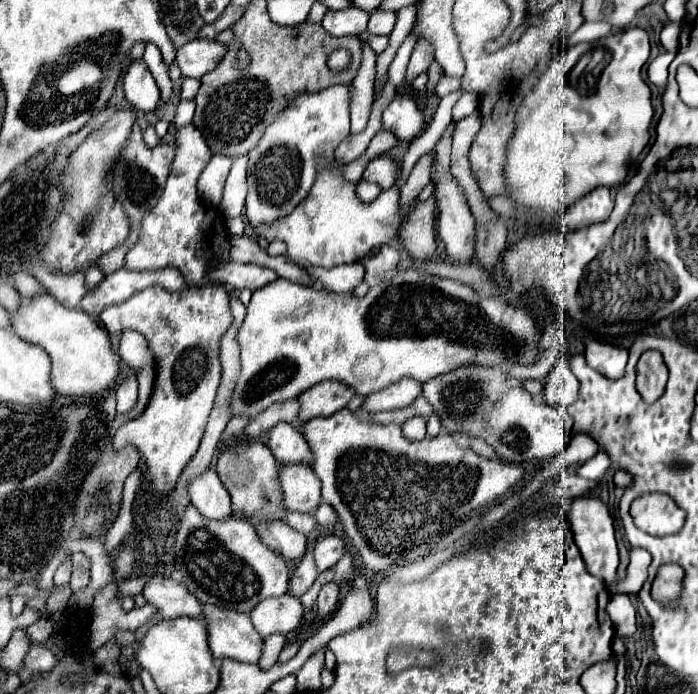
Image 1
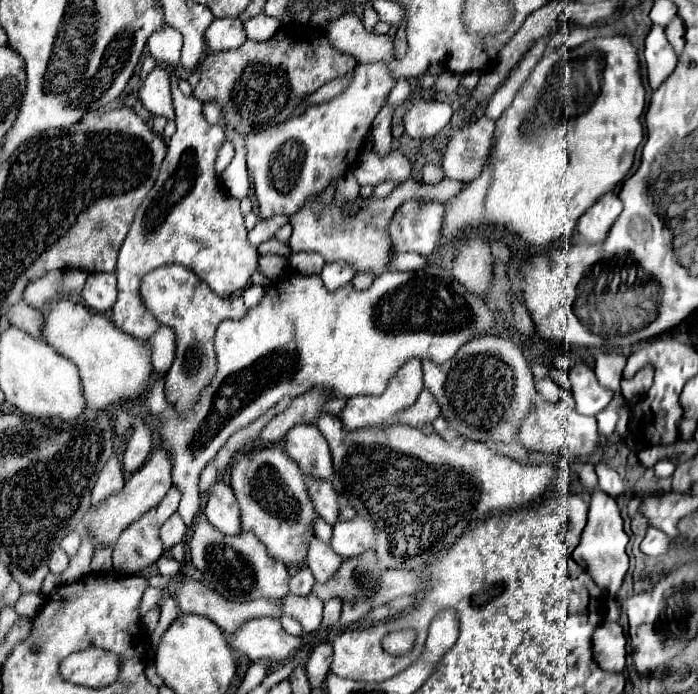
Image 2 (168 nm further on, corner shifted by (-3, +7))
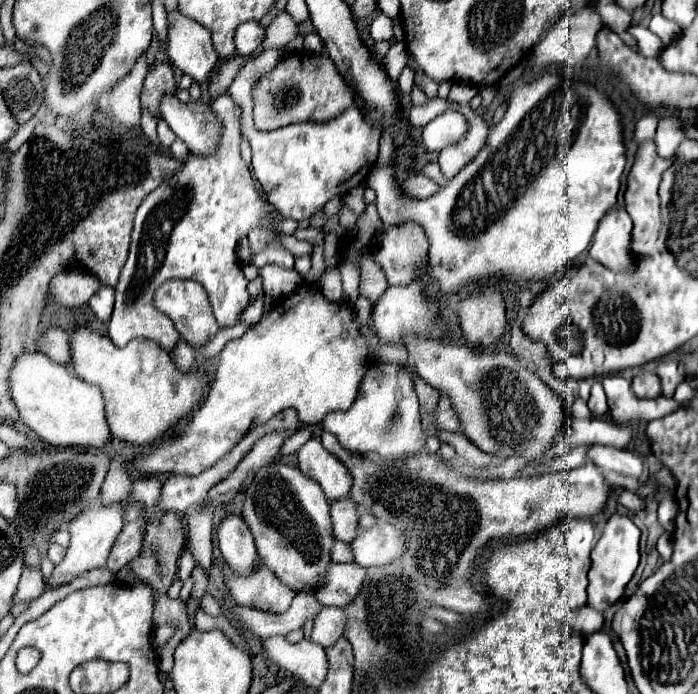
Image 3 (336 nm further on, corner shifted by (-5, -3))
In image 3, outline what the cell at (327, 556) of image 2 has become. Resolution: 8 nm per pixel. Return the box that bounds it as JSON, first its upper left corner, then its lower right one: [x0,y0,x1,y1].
[316,564,366,608]

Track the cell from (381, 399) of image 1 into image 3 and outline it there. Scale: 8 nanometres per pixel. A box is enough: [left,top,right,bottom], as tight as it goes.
[322,362,424,460]

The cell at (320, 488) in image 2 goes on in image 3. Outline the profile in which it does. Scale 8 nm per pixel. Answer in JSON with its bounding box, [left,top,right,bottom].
[332,498,358,544]

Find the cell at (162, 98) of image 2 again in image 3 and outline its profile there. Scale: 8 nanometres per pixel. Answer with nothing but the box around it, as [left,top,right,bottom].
[160,96,222,156]

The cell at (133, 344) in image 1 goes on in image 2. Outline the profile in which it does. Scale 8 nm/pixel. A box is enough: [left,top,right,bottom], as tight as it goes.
[146,326,174,376]

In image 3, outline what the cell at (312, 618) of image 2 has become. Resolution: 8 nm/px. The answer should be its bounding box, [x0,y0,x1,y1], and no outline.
[310,606,348,648]

